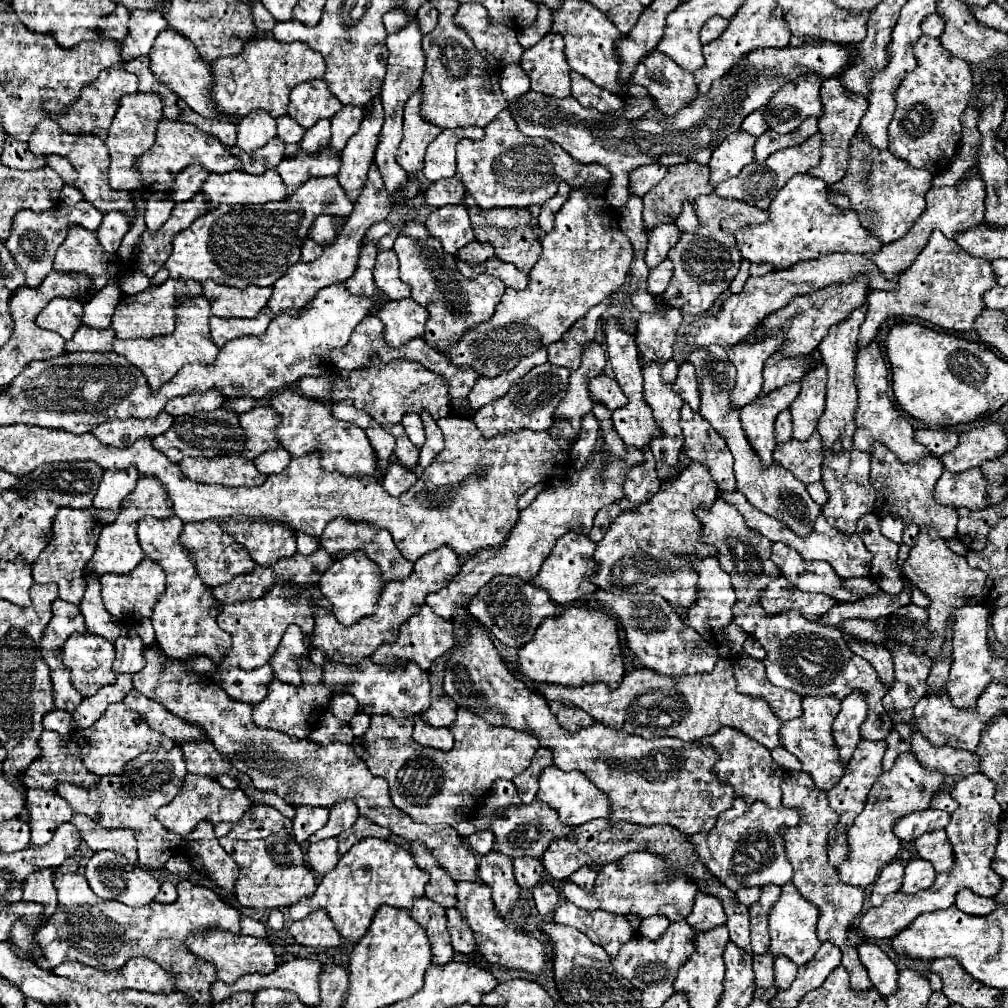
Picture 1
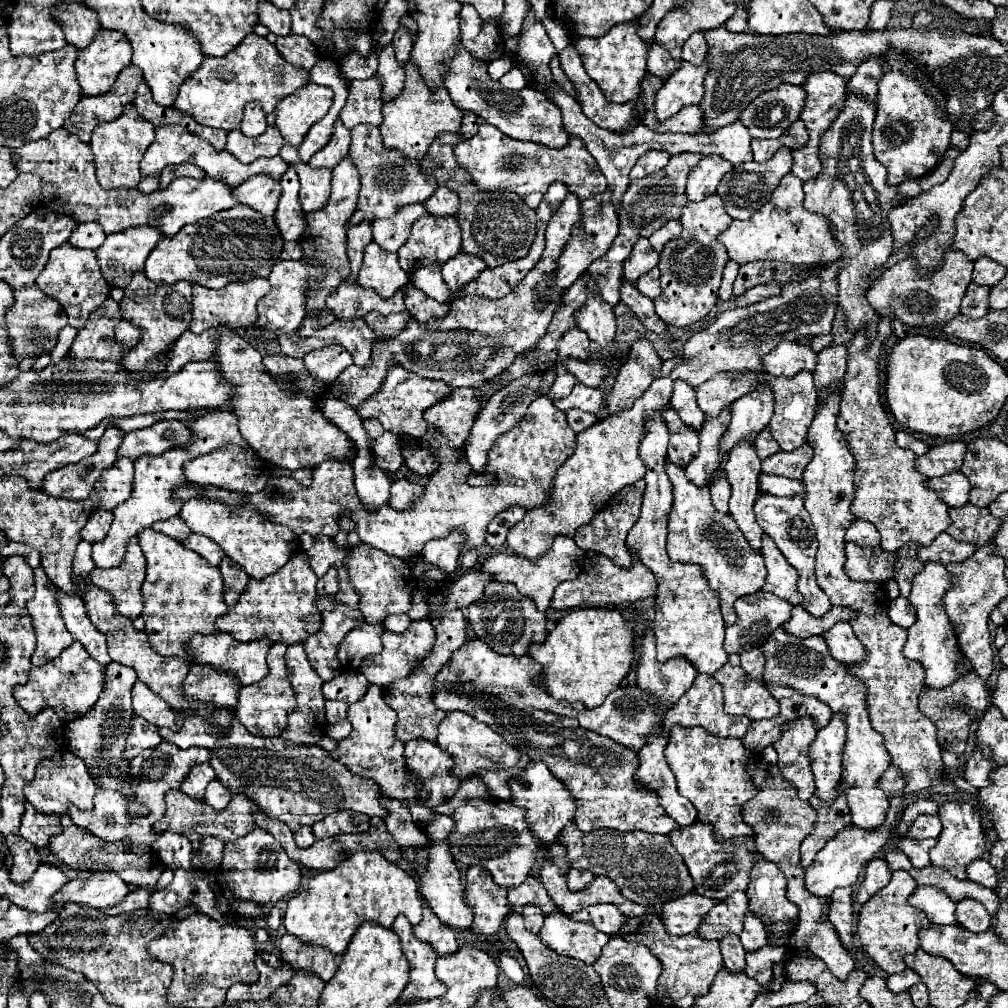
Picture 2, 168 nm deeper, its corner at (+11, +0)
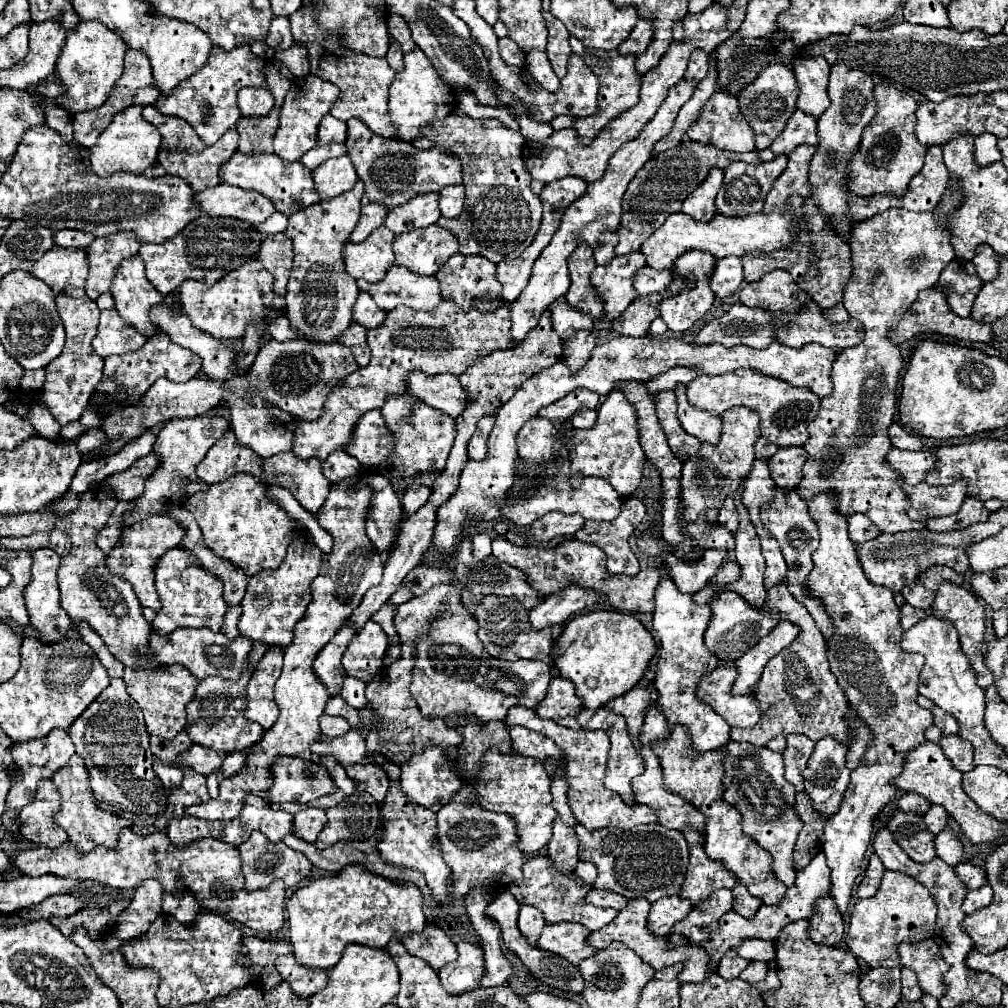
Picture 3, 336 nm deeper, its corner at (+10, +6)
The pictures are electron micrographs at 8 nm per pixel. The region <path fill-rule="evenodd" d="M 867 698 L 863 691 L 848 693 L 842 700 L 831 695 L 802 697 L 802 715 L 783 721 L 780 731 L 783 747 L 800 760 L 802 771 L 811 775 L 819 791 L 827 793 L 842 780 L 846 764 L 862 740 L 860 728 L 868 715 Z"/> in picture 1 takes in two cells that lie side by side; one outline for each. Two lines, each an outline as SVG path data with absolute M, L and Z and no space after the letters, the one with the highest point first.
M863 691L848 693L842 699L839 714L833 722L833 737L843 764L850 762L855 748L862 740L860 728L868 715L867 698L868 695Z
M835 696L802 697L803 713L798 718L783 721L780 736L783 747L795 755L802 764L802 771L808 772L821 792L827 793L835 787L846 771L833 737L833 722L839 714L842 700Z

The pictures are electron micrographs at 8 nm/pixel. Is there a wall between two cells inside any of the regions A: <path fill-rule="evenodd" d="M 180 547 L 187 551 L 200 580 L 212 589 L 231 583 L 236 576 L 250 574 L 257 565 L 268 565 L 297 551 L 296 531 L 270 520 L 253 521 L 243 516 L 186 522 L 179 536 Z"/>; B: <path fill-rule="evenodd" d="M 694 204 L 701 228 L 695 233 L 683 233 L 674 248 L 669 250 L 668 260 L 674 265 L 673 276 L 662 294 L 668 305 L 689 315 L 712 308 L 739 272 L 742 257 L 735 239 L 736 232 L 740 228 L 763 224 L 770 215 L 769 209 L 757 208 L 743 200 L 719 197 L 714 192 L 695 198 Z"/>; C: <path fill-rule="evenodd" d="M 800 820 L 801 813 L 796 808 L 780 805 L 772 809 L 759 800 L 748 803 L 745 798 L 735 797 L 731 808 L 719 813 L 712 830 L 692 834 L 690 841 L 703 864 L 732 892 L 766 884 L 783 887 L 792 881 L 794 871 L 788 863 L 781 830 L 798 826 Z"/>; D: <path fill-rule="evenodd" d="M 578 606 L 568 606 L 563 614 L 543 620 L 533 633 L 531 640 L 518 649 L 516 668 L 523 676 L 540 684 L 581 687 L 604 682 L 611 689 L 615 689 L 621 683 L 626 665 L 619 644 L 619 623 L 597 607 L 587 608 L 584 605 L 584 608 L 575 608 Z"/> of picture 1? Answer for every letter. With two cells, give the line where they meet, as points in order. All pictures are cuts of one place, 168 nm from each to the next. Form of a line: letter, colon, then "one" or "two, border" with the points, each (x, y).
A: two, border (220, 520), (219, 524), (244, 547), (258, 564)
B: one
C: one
D: one

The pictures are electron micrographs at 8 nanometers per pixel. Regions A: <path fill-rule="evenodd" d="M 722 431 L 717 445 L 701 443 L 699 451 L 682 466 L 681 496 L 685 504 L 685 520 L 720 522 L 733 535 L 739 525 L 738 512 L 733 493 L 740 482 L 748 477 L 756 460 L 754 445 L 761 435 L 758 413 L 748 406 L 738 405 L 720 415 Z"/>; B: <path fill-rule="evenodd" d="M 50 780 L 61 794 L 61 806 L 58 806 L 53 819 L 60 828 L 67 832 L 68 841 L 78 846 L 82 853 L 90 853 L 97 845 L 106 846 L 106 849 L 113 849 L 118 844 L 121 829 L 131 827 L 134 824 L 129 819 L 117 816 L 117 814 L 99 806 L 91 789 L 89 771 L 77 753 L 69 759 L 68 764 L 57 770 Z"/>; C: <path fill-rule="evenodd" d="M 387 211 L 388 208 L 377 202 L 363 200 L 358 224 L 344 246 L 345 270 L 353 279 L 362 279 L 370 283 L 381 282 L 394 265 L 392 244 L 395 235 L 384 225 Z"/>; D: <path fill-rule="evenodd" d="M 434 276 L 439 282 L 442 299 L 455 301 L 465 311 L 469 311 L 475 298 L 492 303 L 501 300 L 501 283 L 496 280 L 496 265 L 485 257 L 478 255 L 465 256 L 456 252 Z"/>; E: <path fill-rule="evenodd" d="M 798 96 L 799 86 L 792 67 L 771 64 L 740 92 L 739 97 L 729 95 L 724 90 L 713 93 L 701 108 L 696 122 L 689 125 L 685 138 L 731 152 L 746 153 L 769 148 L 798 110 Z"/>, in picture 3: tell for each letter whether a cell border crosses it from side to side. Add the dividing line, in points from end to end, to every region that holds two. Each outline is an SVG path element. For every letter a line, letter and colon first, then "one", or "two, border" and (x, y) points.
A: two, border (732, 494), (729, 493), (724, 498), (718, 510), (718, 521)
B: one
C: two, border (383, 225), (375, 228), (362, 241), (349, 241)
D: one
E: two, border (738, 97), (737, 105), (739, 111), (752, 130), (754, 146), (756, 148)

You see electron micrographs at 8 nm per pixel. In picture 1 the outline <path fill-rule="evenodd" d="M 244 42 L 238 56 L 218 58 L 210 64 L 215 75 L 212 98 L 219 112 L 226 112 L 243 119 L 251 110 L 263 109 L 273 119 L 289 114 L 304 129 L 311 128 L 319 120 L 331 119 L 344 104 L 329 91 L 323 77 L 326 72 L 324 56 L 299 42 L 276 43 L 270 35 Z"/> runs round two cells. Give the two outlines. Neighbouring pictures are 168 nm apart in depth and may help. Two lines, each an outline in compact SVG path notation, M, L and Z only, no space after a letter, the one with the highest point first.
M270 35L244 42L244 48L238 56L218 58L210 64L215 75L212 98L219 112L226 112L243 119L251 110L263 109L273 119L285 116L290 107L290 95L295 86L309 80L323 79L326 72L324 56L307 45L299 42L292 44L276 43Z
M323 79L309 80L295 86L290 95L288 114L304 129L319 120L331 119L344 104L329 91Z

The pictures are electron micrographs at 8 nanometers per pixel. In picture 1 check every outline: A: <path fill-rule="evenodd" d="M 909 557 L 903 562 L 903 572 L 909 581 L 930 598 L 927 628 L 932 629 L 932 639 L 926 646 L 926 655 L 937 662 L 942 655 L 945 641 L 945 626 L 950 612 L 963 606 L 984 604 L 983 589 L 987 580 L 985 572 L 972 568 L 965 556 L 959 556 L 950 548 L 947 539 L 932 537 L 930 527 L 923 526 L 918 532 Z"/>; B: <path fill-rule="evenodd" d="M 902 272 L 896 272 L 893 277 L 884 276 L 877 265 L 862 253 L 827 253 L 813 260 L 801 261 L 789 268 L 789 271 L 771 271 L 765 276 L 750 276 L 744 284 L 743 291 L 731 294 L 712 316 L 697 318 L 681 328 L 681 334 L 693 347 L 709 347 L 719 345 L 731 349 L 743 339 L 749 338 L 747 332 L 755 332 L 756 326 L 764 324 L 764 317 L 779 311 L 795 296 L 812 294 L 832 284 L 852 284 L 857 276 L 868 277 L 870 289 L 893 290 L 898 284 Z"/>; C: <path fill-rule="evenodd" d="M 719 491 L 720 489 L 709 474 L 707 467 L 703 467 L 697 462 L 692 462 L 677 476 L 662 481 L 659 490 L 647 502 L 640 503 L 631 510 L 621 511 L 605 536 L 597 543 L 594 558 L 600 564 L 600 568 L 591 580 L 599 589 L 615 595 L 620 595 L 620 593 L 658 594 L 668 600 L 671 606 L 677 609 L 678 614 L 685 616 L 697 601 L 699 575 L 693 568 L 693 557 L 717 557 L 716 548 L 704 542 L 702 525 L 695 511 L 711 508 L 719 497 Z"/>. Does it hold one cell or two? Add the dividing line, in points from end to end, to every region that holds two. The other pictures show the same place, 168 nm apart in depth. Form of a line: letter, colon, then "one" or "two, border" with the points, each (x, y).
A: one
B: one
C: one

